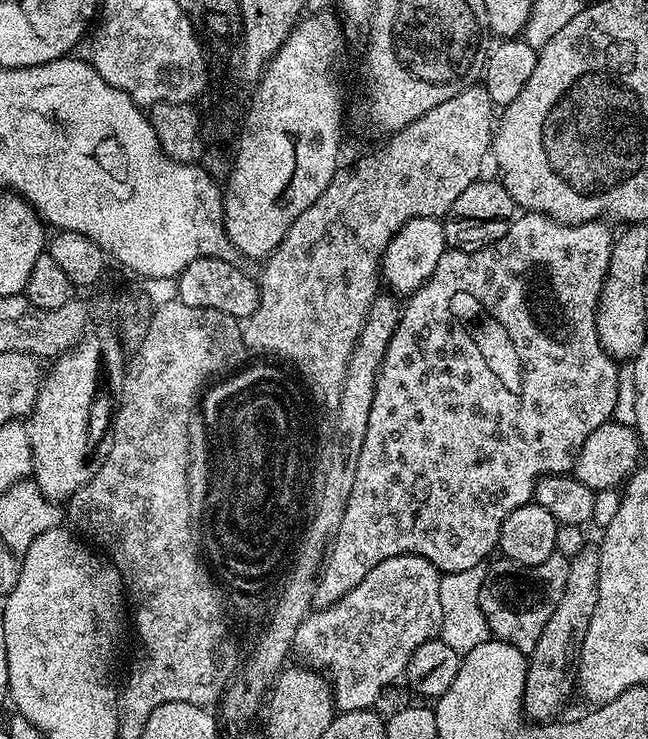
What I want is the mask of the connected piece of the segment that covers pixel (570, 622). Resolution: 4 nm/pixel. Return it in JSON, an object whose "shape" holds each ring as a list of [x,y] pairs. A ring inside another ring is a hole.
{"shape":[[[585,546],[578,555],[571,557],[566,574],[566,590],[550,614],[550,622],[538,638],[538,646],[527,657],[528,674],[526,676],[523,713],[532,722],[555,721],[568,695],[574,692],[574,673],[578,668],[580,647],[590,618],[594,618],[594,606],[598,606],[598,584],[600,582],[600,549],[596,546]]]}

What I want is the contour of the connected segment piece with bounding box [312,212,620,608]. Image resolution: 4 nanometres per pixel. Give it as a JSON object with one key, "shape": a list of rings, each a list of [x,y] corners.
{"shape":[[[524,212],[517,215],[510,230],[506,230],[498,242],[482,250],[444,251],[442,258],[438,258],[438,266],[434,266],[434,274],[419,290],[407,297],[408,305],[403,305],[400,323],[389,340],[377,374],[373,405],[370,407],[366,438],[362,454],[359,455],[353,489],[350,490],[341,524],[331,539],[330,551],[322,564],[318,590],[314,590],[312,603],[316,608],[329,608],[338,602],[338,598],[354,590],[354,586],[358,586],[358,582],[362,582],[362,578],[366,578],[366,574],[378,566],[378,562],[386,562],[386,558],[425,556],[441,574],[470,570],[484,564],[487,556],[497,551],[502,522],[506,522],[506,518],[514,514],[518,506],[533,499],[535,484],[541,476],[571,473],[576,460],[580,459],[586,438],[615,417],[620,368],[602,346],[596,325],[596,311],[602,286],[606,282],[614,241],[614,232],[604,224],[607,223],[603,219],[586,220],[583,224],[564,224],[560,220],[551,220],[541,212]]]}

